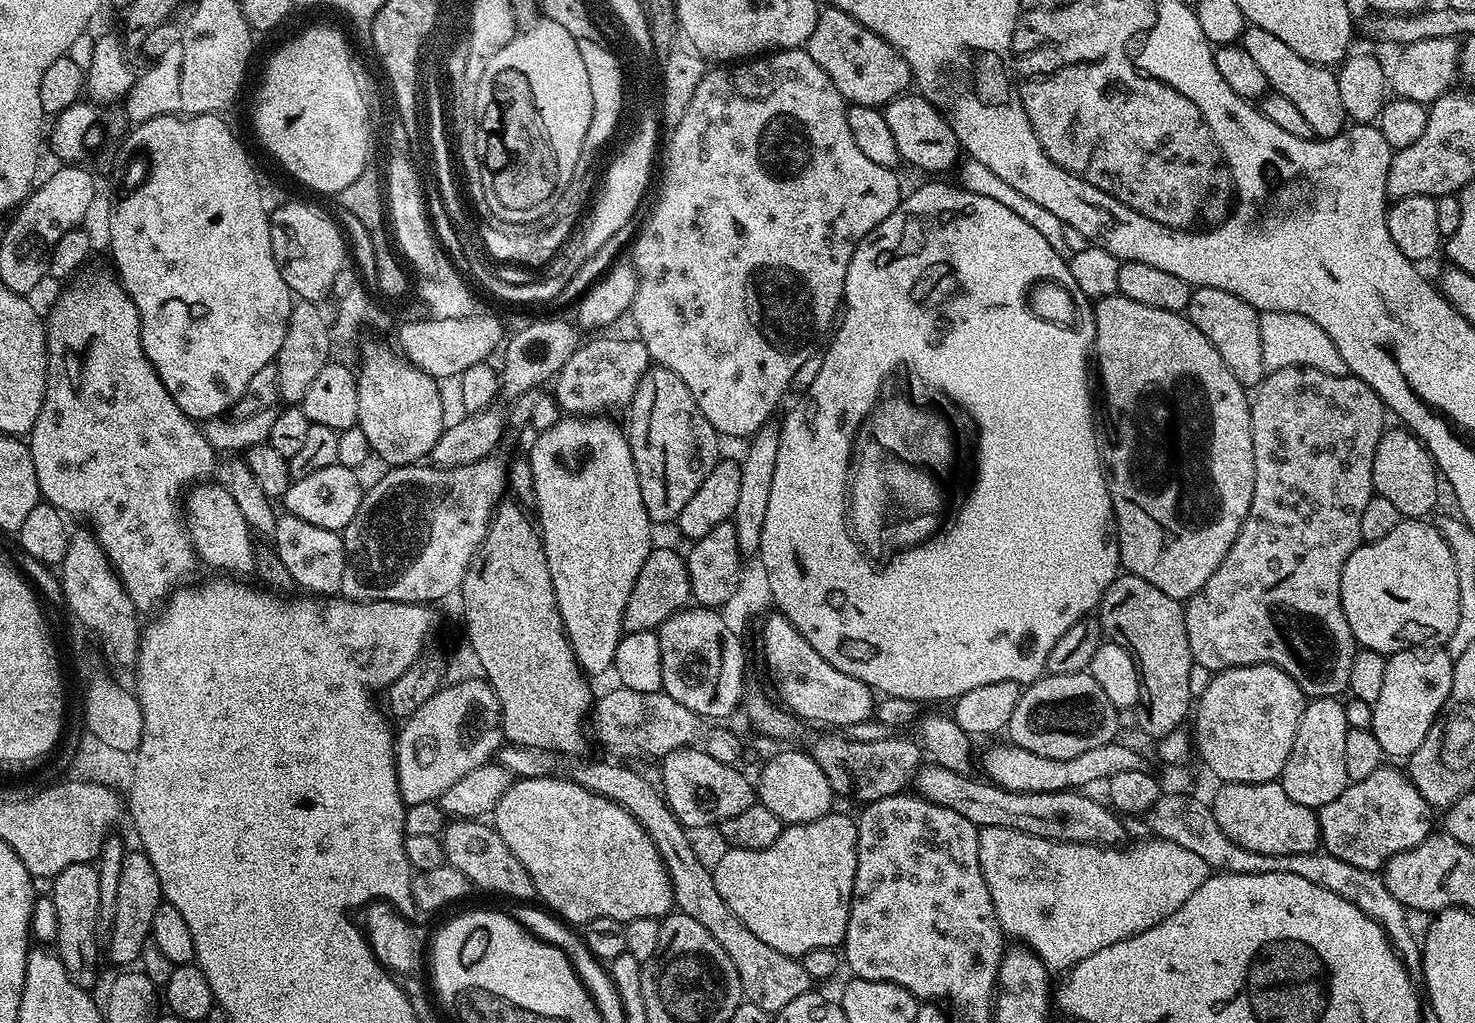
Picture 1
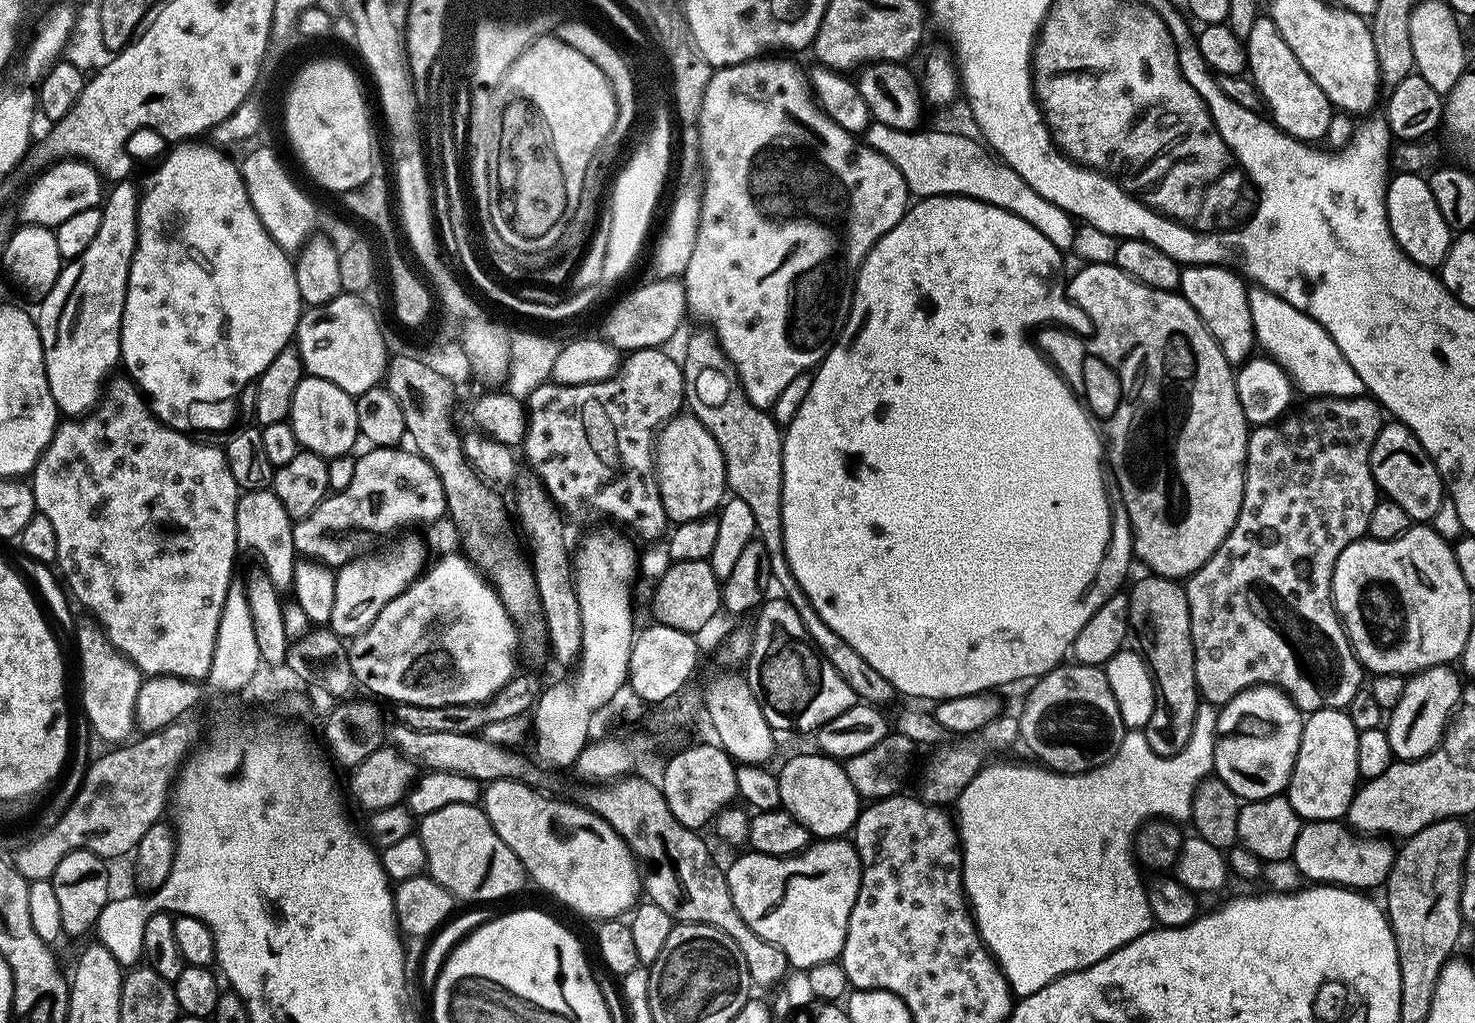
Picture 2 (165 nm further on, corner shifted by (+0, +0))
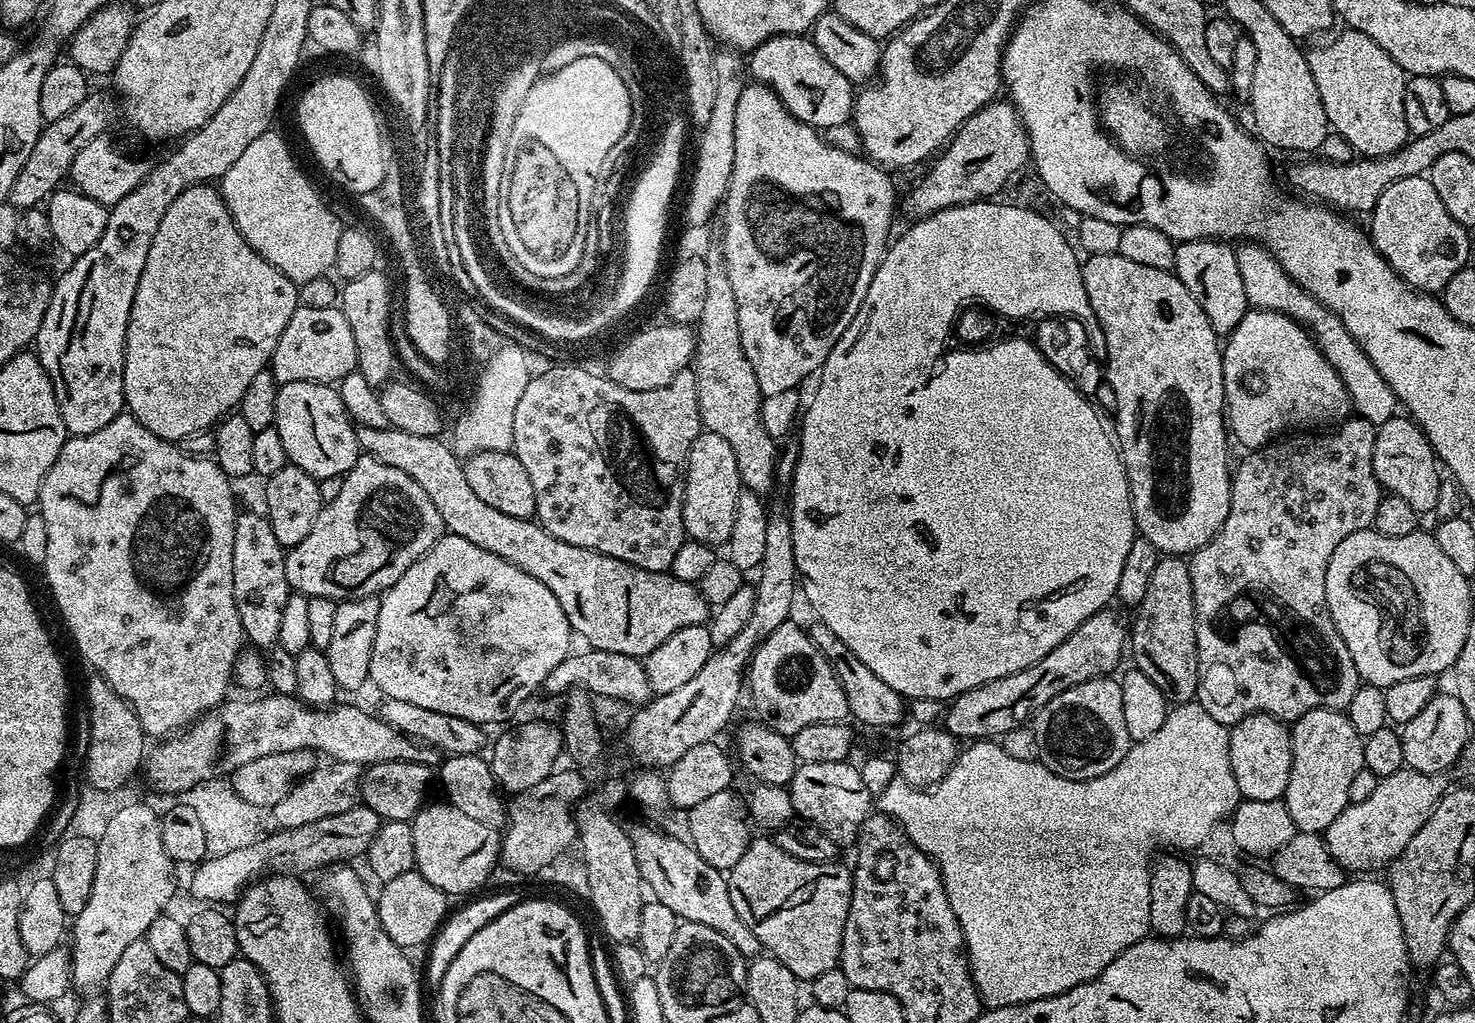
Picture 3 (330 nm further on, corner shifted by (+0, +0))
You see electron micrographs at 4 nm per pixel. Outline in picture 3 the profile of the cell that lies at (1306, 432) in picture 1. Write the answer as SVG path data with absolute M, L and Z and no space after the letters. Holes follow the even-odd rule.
M1353 415L1353 416L1352 416L1352 417L1351 417L1351 418L1348 418L1348 419L1345 419L1345 420L1344 420L1344 421L1343 421L1343 423L1341 423L1341 424L1340 424L1340 425L1339 425L1339 426L1336 426L1336 427L1333 427L1333 428L1332 428L1332 429L1331 429L1331 430L1328 430L1328 431L1332 431L1332 430L1333 430L1333 432L1328 432L1328 433L1326 433L1326 434L1325 434L1325 436L1316 436L1316 435L1320 435L1320 434L1292 434L1292 435L1289 435L1289 436L1288 436L1288 437L1287 437L1287 438L1280 438L1280 439L1277 439L1277 440L1276 440L1276 441L1275 441L1275 442L1273 442L1273 443L1271 443L1271 444L1265 444L1265 445L1264 445L1264 447L1262 447L1262 448L1257 448L1257 449L1255 449L1255 450L1252 450L1252 451L1249 451L1249 452L1248 452L1248 453L1247 453L1247 455L1245 455L1245 456L1248 456L1248 457L1246 457L1246 458L1245 458L1245 460L1244 460L1244 461L1242 461L1242 462L1241 462L1241 464L1240 464L1240 465L1239 465L1239 464L1238 464L1238 463L1237 463L1237 464L1236 464L1236 465L1235 465L1235 468L1234 468L1234 471L1233 471L1233 473L1232 473L1232 493L1231 493L1231 494L1230 494L1230 514L1226 514L1226 522L1225 522L1225 523L1224 523L1224 525L1222 525L1222 527L1220 527L1220 529L1219 529L1219 530L1218 530L1218 534L1217 534L1217 535L1216 535L1216 536L1215 536L1215 538L1213 538L1213 539L1212 539L1212 540L1211 540L1211 541L1210 541L1210 543L1208 543L1208 544L1207 544L1207 545L1206 545L1206 546L1202 546L1202 547L1201 547L1201 548L1199 548L1199 549L1198 549L1198 551L1196 551L1196 552L1193 552L1193 553L1191 553L1191 556L1190 556L1190 559L1189 559L1189 560L1188 560L1188 569L1189 569L1189 570L1190 570L1190 582L1191 582L1191 583L1192 583L1192 589L1193 589L1193 590L1194 590L1194 614L1195 614L1195 615L1196 615L1196 645L1197 645L1197 646L1198 646L1198 686L1197 686L1197 687L1196 687L1196 700L1197 700L1197 701L1198 701L1198 703L1200 703L1200 704L1201 704L1201 706L1202 706L1202 707L1204 707L1204 709L1205 709L1205 710L1206 710L1206 714L1210 714L1210 718L1214 718L1214 719L1215 719L1215 720L1217 720L1217 721L1218 721L1218 722L1222 722L1222 723L1223 723L1223 724L1225 724L1225 726L1231 726L1231 725L1234 725L1234 724L1237 724L1237 723L1238 723L1238 722L1242 722L1242 718L1246 718L1246 717L1247 717L1247 716L1253 716L1253 714L1254 714L1254 713L1255 713L1255 712L1264 712L1264 713L1265 713L1265 714L1267 714L1267 716L1275 716L1275 717L1276 717L1276 719L1277 719L1277 720L1283 720L1283 721L1285 721L1285 722L1294 722L1294 721L1296 721L1296 720L1297 720L1297 719L1298 719L1298 718L1302 718L1302 714L1306 714L1306 713L1307 713L1307 712L1309 712L1309 711L1310 711L1310 710L1318 710L1318 709L1319 709L1319 708L1334 708L1334 709L1337 709L1337 710L1344 710L1344 709L1347 709L1347 707L1348 707L1348 703L1349 703L1349 702L1350 702L1350 698L1354 698L1354 694L1355 694L1355 693L1356 693L1356 691L1357 691L1357 690L1358 690L1358 689L1360 689L1360 686L1361 686L1361 683L1362 683L1362 681L1361 681L1361 678L1360 678L1360 675L1359 675L1359 674L1358 674L1358 670L1357 670L1357 669L1356 669L1356 667L1355 667L1355 666L1354 666L1354 658L1350 658L1350 650L1346 650L1346 642L1342 642L1342 634L1338 634L1338 630L1337 630L1337 629L1336 629L1336 627L1335 627L1335 626L1334 626L1334 618L1333 618L1333 617L1332 617L1332 615L1331 615L1331 614L1330 614L1330 610L1329 610L1329 609L1328 609L1328 603L1327 603L1327 602L1326 602L1326 570L1327 570L1327 569L1328 569L1328 567L1329 567L1329 566L1330 566L1330 558L1331 558L1331 557L1332 557L1332 555L1333 555L1333 554L1334 554L1334 550L1338 550L1338 542L1342 542L1342 538L1350 538L1350 534L1354 534L1354 533L1355 533L1355 532L1363 532L1363 531L1365 531L1365 530L1368 530L1368 529L1371 529L1371 528L1372 528L1372 519L1373 519L1373 518L1374 518L1374 510L1378 510L1378 502L1379 502L1379 501L1380 501L1380 498L1381 498L1381 495L1382 495L1382 489L1381 489L1381 486L1380 486L1380 483L1378 483L1378 482L1377 482L1377 481L1376 481L1376 475L1375 475L1375 474L1374 474L1374 462L1373 462L1373 461L1372 461L1372 459L1373 459L1373 458L1374 458L1374 442L1375 442L1375 441L1376 441L1376 429L1377 429L1377 425L1374 425L1374 424L1372 424L1372 423L1370 423L1370 421L1369 421L1369 420L1363 420L1363 419L1362 419L1362 418L1361 418L1361 416L1357 416L1357 415Z

